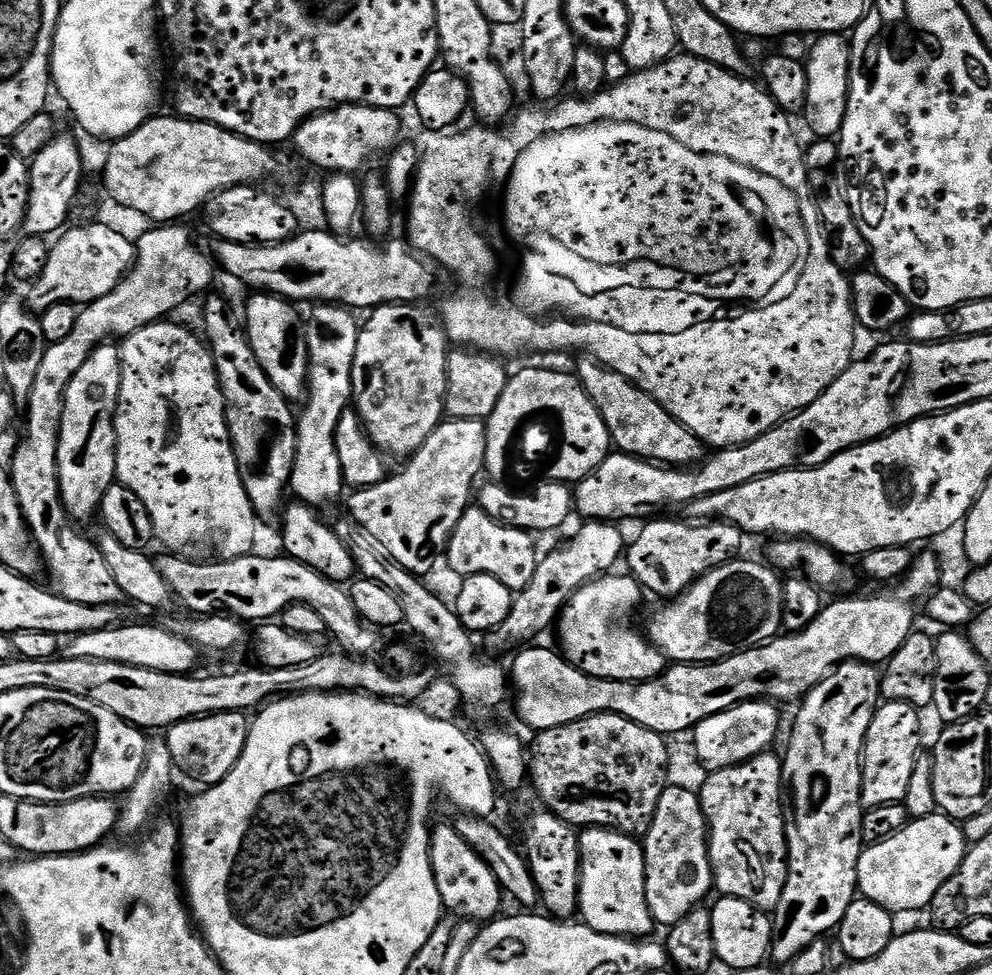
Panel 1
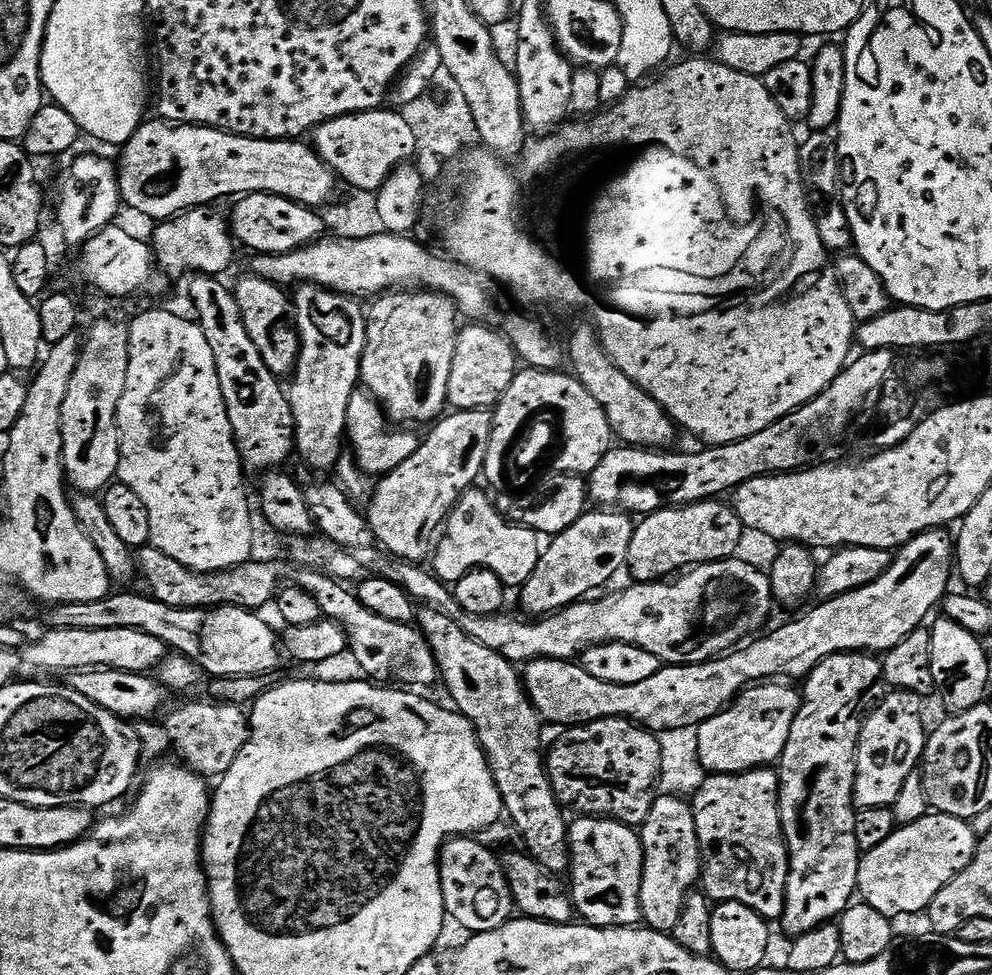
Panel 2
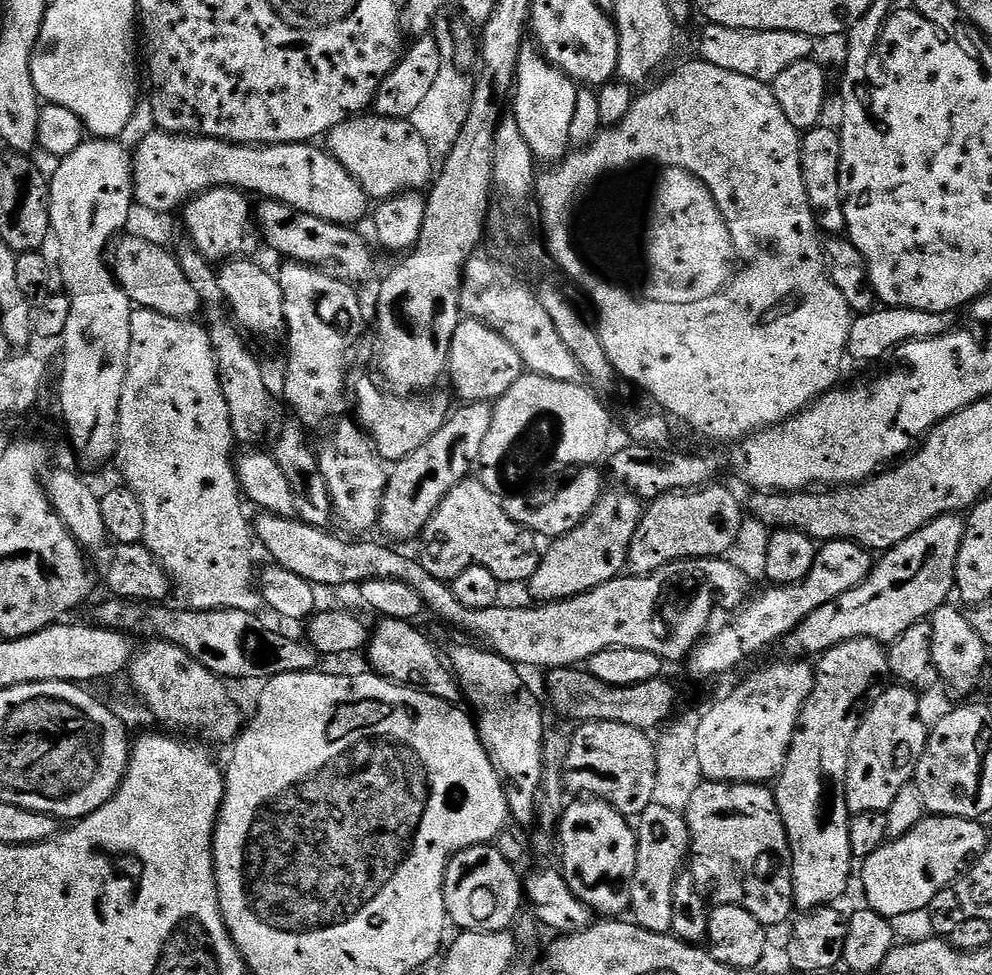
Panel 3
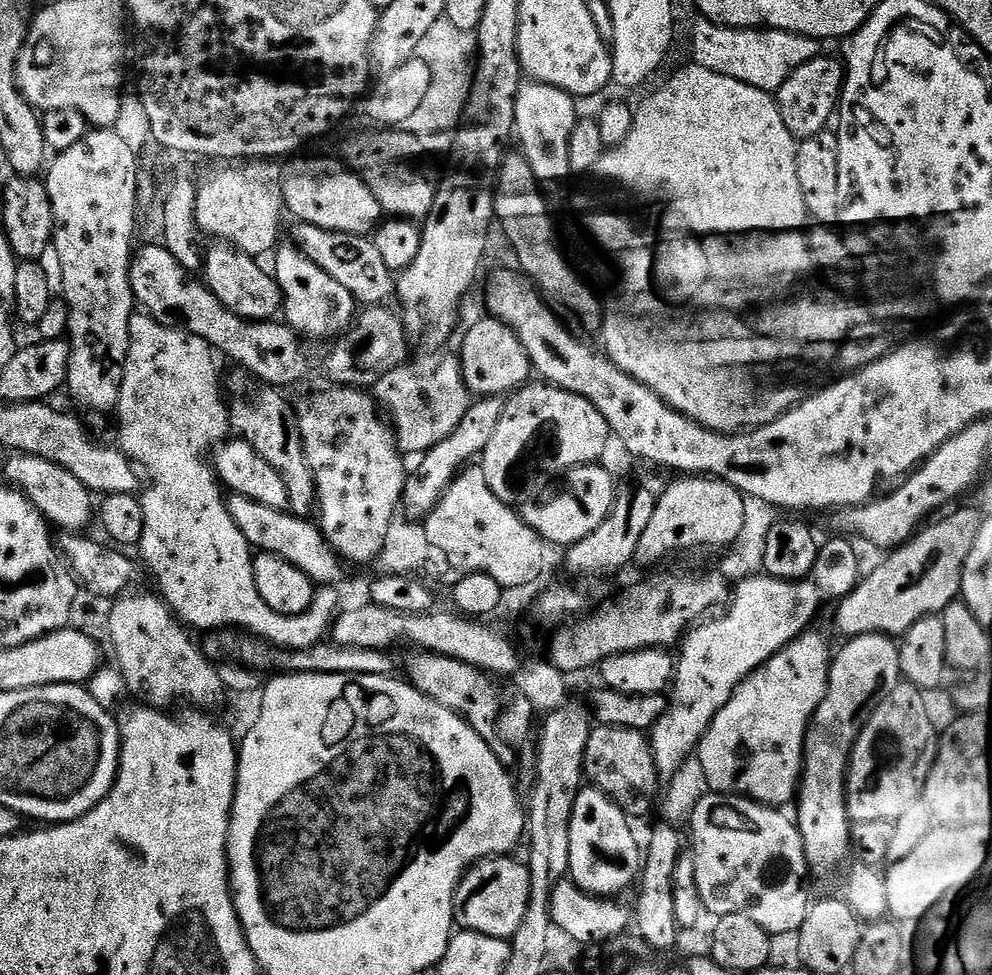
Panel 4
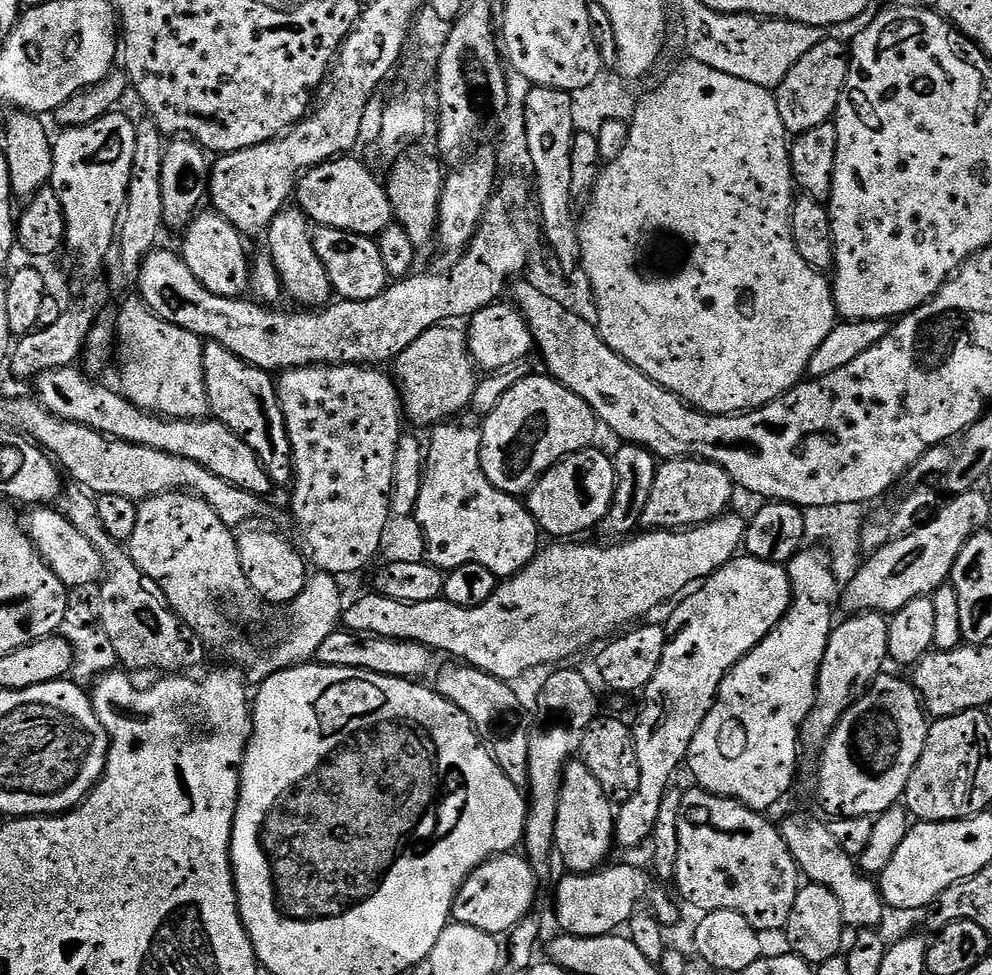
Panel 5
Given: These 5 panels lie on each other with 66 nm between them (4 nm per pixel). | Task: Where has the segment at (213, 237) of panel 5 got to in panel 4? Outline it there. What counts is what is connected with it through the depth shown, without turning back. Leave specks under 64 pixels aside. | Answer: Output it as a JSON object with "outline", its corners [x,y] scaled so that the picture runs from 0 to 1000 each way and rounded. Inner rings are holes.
{"outline":[[[215,249],[214,255],[206,258],[204,286],[210,296],[236,322],[246,328],[273,328],[283,319],[284,305],[278,291],[278,284],[273,278],[266,279],[261,266],[250,263],[235,250]]]}

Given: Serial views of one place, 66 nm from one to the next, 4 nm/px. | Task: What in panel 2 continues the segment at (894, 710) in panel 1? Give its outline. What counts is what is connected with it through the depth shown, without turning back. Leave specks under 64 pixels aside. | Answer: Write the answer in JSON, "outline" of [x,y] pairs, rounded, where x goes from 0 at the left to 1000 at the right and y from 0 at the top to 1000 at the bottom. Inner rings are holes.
{"outline":[[[899,708],[875,731],[863,770],[861,824],[864,830],[894,829],[909,814],[913,798],[924,791],[931,774],[933,746],[920,710]]]}

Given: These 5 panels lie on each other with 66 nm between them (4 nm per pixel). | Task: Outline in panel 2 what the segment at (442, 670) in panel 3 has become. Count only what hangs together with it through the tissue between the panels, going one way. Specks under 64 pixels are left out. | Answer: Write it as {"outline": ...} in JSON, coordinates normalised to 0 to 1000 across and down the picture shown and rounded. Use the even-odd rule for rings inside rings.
{"outline":[[[314,585],[299,586],[297,602],[308,605],[317,617],[321,617],[326,635],[341,638],[351,652],[351,669],[359,676],[366,692],[375,699],[394,699],[399,704],[418,704],[423,708],[431,708],[435,701],[441,701],[442,686],[440,676],[423,649],[422,643],[405,638],[393,638],[393,634],[385,634],[385,630],[377,630],[377,626],[369,626],[365,622],[362,610],[355,607],[350,598],[330,591],[328,587]]]}

